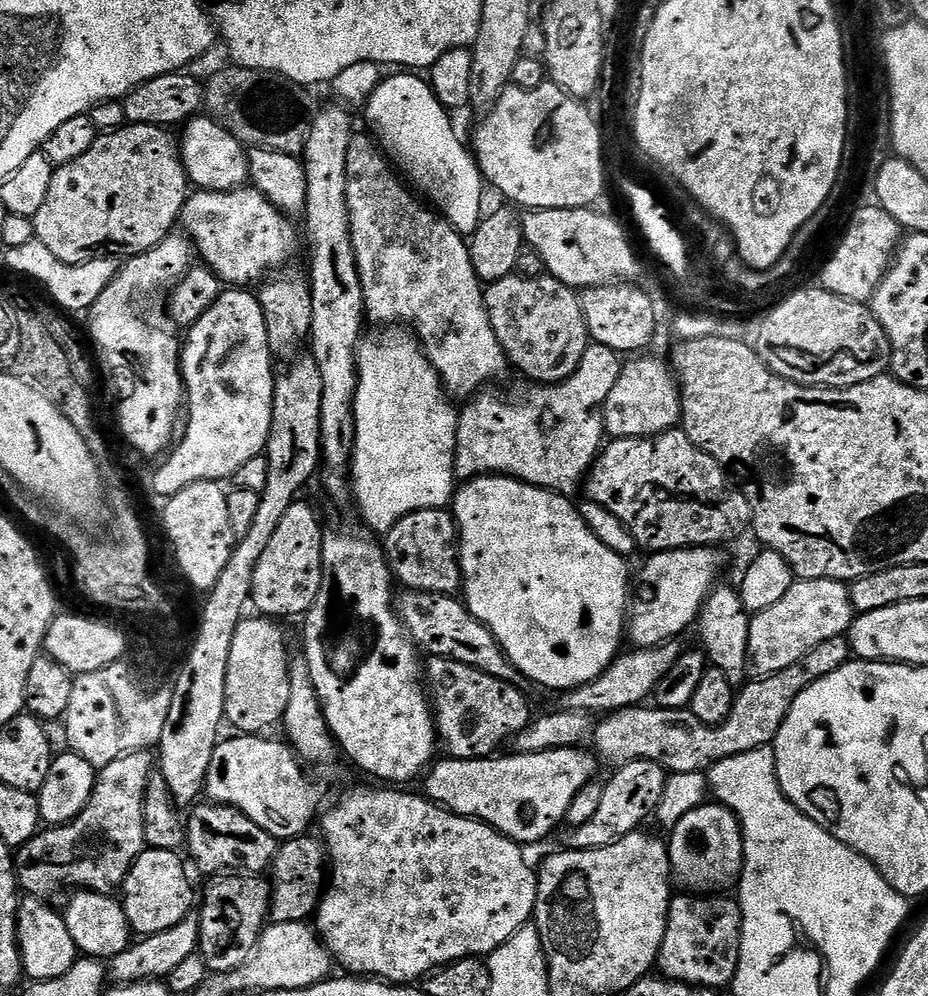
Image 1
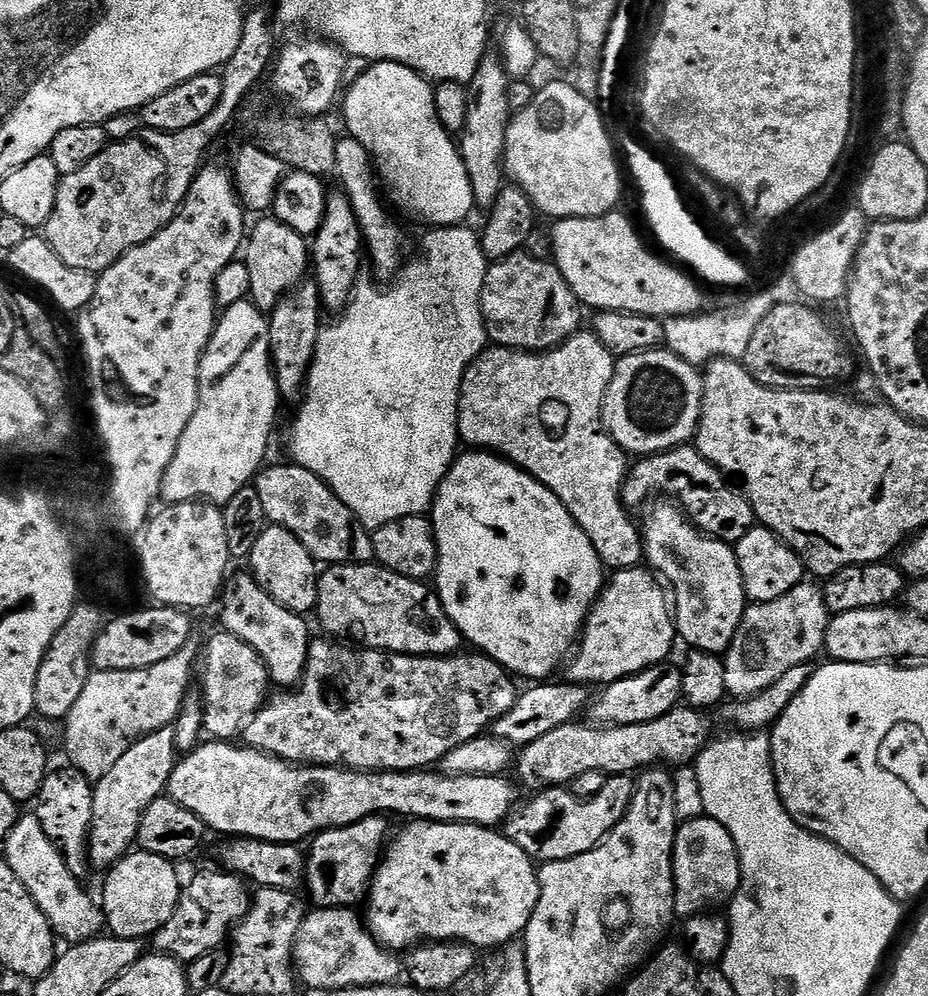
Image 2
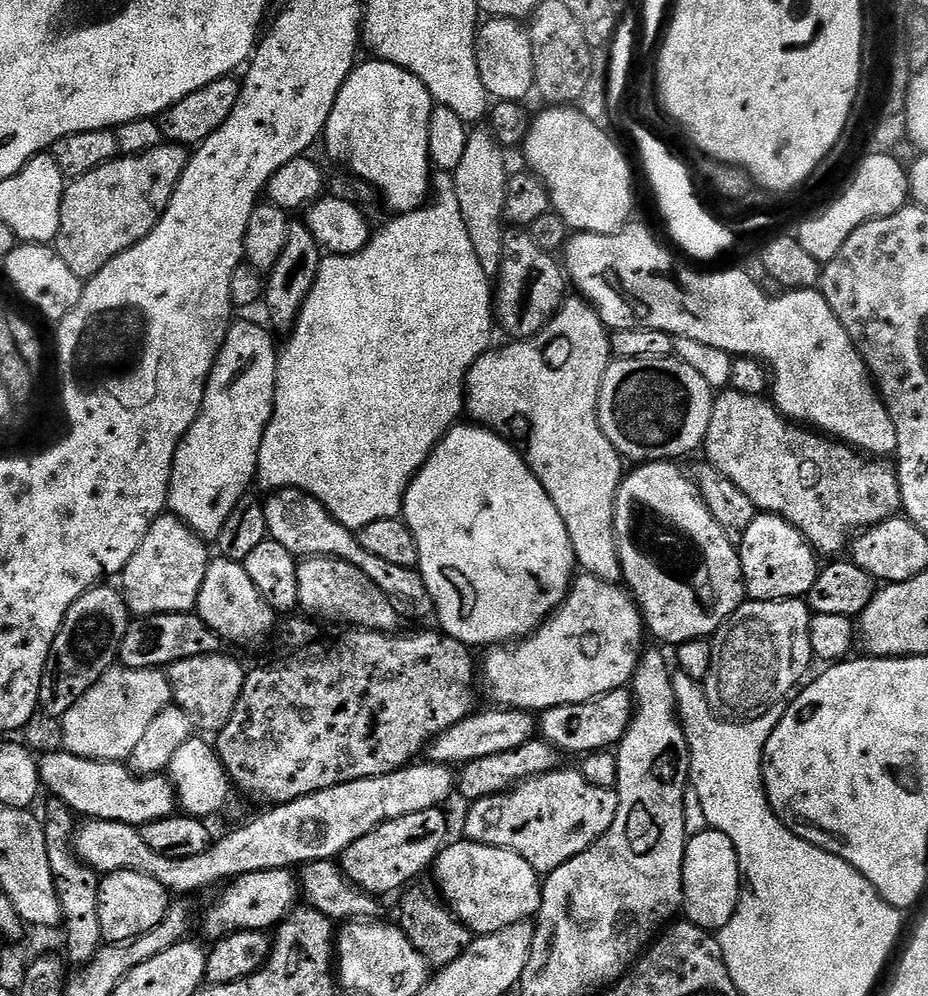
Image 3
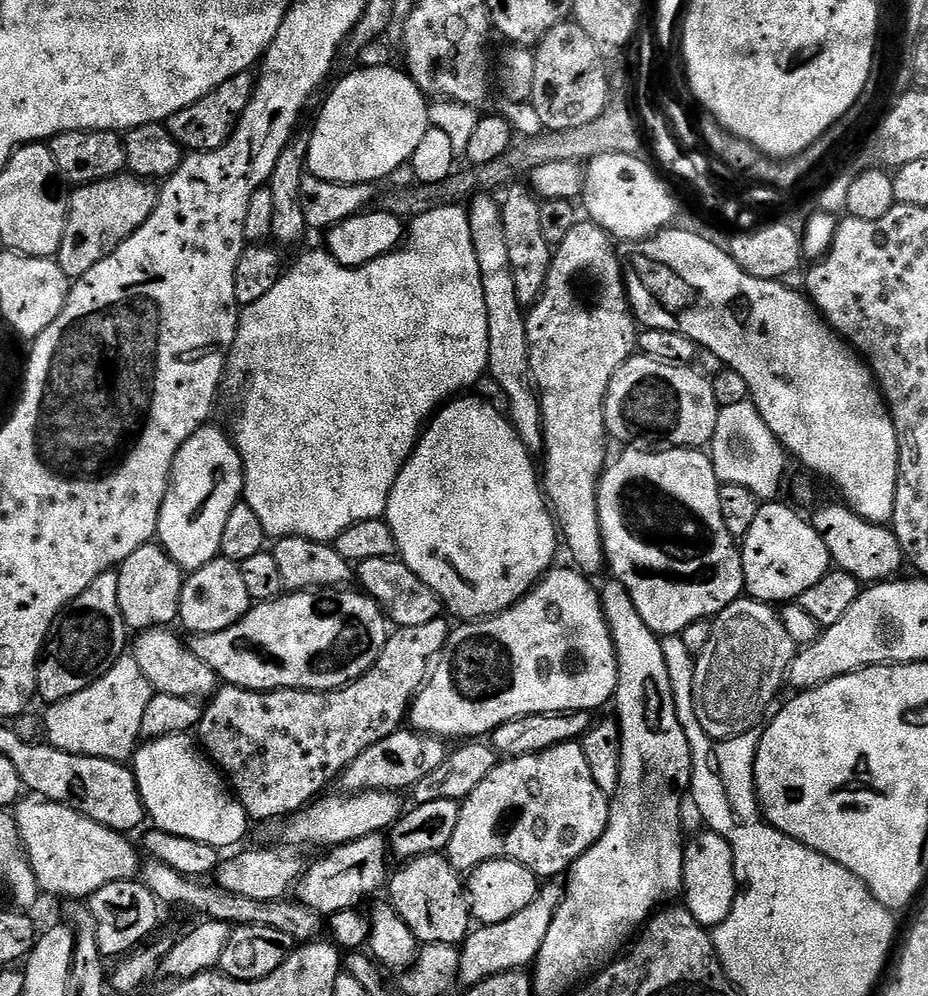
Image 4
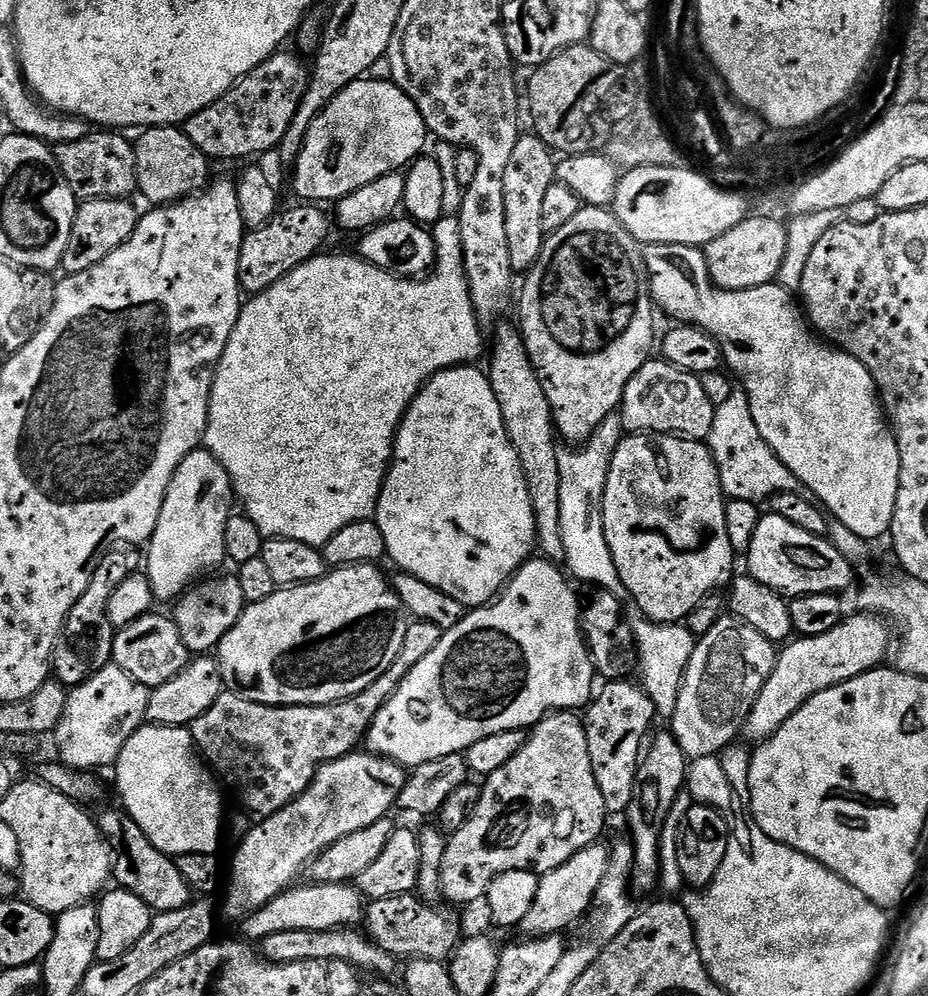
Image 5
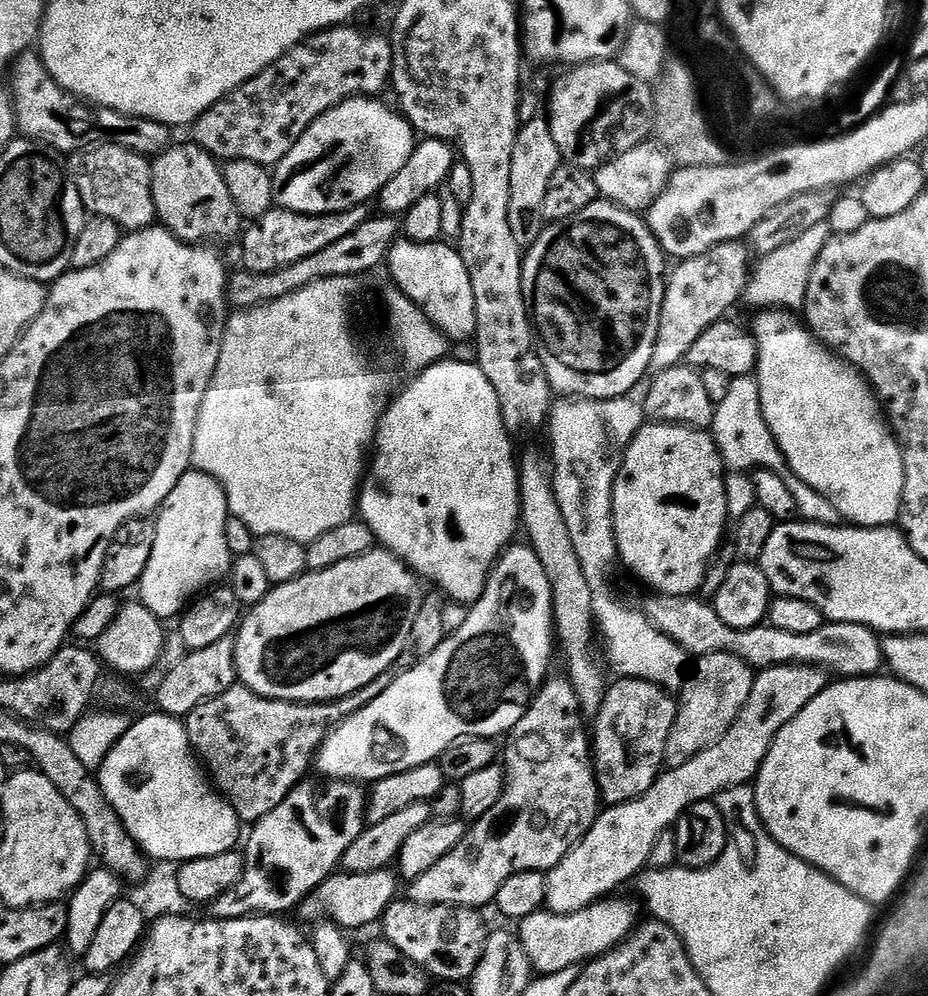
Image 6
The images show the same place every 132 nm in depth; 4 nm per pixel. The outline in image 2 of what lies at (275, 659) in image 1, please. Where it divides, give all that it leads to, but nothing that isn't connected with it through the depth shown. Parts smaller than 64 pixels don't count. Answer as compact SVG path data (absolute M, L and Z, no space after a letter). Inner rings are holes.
M220 630L217 636L212 636L206 640L206 647L202 652L202 664L204 660L204 732L213 741L232 742L243 733L244 727L254 718L254 714L270 695L270 681L268 679L268 667L262 662L262 658L250 645L242 642L234 634Z

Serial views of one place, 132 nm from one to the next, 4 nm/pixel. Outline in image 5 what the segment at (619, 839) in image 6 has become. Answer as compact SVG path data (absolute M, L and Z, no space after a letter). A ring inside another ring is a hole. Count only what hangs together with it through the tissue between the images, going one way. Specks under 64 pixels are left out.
M876 614L845 615L834 630L826 634L795 639L785 645L777 655L774 670L766 685L759 692L758 702L750 710L750 718L744 724L743 735L755 742L768 740L814 694L830 690L850 678L858 678L885 663L888 647L893 647L894 636L888 633L885 621ZM597 842L589 848L583 848L578 854L562 862L562 866L540 876L536 904L530 906L530 914L526 914L526 918L522 918L518 926L519 931L524 931L525 937L567 933L566 930L571 924L578 923L580 919L583 921L589 915L596 899L598 882L602 882L602 874L606 874L608 865L608 848L602 845L603 843Z

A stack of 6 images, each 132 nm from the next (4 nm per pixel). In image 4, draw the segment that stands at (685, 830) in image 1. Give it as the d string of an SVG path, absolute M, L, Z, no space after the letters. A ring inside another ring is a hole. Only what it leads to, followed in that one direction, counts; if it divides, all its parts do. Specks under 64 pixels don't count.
M711 830L701 831L687 841L684 849L684 886L682 904L700 925L715 930L730 914L736 901L738 885L734 854L730 842Z

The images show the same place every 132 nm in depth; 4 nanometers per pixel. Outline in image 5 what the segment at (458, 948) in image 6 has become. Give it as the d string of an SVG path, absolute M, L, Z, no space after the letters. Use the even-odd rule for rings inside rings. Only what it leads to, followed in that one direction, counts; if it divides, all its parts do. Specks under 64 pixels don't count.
M416 894L395 896L371 901L363 913L362 924L366 935L394 957L447 961L462 943L460 920L451 911L455 912L444 906L439 912L436 906Z

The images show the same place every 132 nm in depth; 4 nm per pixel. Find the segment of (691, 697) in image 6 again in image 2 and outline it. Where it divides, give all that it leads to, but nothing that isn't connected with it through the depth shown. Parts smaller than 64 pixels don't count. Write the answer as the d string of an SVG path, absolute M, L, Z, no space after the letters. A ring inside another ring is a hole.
M809 582L765 604L749 603L734 634L734 642L723 653L725 686L732 698L747 698L774 686L782 674L794 666L809 663L816 651L824 648L830 613L823 591Z

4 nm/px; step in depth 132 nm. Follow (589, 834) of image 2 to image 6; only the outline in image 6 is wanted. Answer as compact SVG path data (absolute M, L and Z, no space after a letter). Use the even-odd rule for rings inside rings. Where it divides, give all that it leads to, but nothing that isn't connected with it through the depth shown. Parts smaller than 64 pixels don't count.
M553 675L544 681L539 692L536 693L536 697L533 698L532 705L526 710L522 722L518 722L518 726L514 726L511 732L507 733L508 749L505 752L503 749L502 752L502 767L504 770L502 798L498 798L498 802L494 802L494 806L490 806L490 810L486 810L486 814L482 814L482 818L475 821L465 831L462 842L458 842L458 846L454 846L454 850L450 850L450 854L446 854L446 858L442 858L442 862L430 866L430 870L426 870L426 874L422 874L416 880L411 881L409 888L412 889L406 892L407 899L419 904L453 904L459 908L483 909L483 904L491 905L495 901L498 890L502 890L502 882L506 882L506 878L514 878L514 874L522 874L523 872L542 872L546 874L554 866L558 866L558 862L562 862L562 858L566 858L569 850L587 834L590 826L596 821L597 815L602 808L602 801L599 786L596 785L596 769L593 761L593 745L590 743L590 732L587 727L584 729L586 717L580 710L578 694L574 694L572 683L563 675L555 676Z

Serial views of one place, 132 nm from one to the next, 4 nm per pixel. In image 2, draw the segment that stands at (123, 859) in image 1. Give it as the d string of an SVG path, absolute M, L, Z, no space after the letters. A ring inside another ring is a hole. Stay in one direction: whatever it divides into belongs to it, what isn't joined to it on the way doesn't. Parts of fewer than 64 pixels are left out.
M175 727L159 728L134 742L134 746L118 758L110 774L95 781L92 793L94 814L92 828L88 831L88 859L93 869L112 868L133 851L142 814L146 814L146 806L150 806L150 802L165 795L177 759Z

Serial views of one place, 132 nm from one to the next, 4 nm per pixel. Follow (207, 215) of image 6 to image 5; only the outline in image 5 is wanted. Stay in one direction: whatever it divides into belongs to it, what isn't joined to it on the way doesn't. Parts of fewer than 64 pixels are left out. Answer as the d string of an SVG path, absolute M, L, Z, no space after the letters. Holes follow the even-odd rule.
M157 124L154 128L145 128L135 137L136 150L136 186L139 195L144 195L152 206L167 206L186 196L195 196L209 183L207 156L190 142L183 127Z

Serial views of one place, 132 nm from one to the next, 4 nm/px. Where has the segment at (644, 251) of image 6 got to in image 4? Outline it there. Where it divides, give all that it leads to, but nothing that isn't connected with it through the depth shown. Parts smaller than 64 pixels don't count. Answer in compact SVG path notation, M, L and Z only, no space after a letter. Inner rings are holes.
M577 222L574 230L570 230L570 234L566 234L566 238L562 238L562 242L555 249L552 257L552 265L548 271L548 281L544 287L544 295L531 305L530 311L527 313L528 321L528 366L530 369L531 379L534 381L535 387L538 389L540 397L540 409L542 410L542 418L544 419L544 451L542 459L544 459L544 468L542 464L542 488L546 493L546 499L554 513L554 519L558 525L559 531L562 533L562 544L568 547L568 552L572 555L571 563L575 565L579 571L585 574L593 574L592 572L605 571L606 561L604 559L604 539L600 533L600 519L598 518L598 490L600 489L600 478L606 471L606 465L609 463L608 444L610 445L610 437L608 427L604 421L604 403L606 402L606 394L610 390L610 382L614 378L614 374L629 358L637 351L638 348L638 321L632 315L632 308L628 304L628 290L624 287L624 269L620 267L620 257L617 249L614 247L613 237L604 232L597 224L591 222Z

